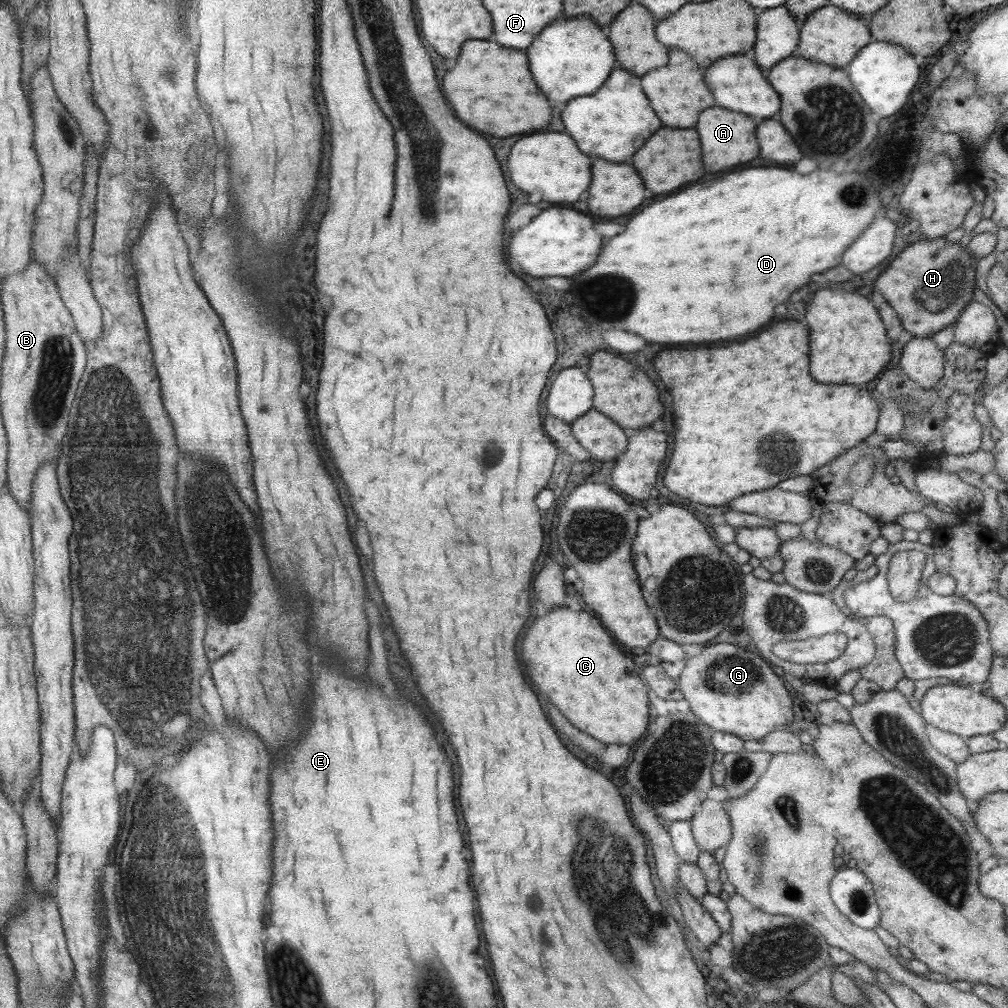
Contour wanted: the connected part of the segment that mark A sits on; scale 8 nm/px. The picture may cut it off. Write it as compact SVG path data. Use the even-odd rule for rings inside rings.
M714 106L714 108L702 110L696 130L702 138L704 164L706 164L708 172L728 170L728 168L740 166L740 164L750 162L756 156L760 156L760 146L758 146L758 138L756 138L756 124L746 114L734 114L730 110L722 110L720 106Z

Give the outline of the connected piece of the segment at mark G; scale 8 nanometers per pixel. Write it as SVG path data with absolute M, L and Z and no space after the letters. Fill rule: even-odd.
M718 642L706 646L698 656L687 657L686 661L685 668L675 680L684 698L688 700L691 711L710 728L714 728L714 731L730 733L747 741L764 738L776 727L793 721L792 697L784 684L785 679L778 677L768 662L764 662L758 654L746 652L728 642Z

